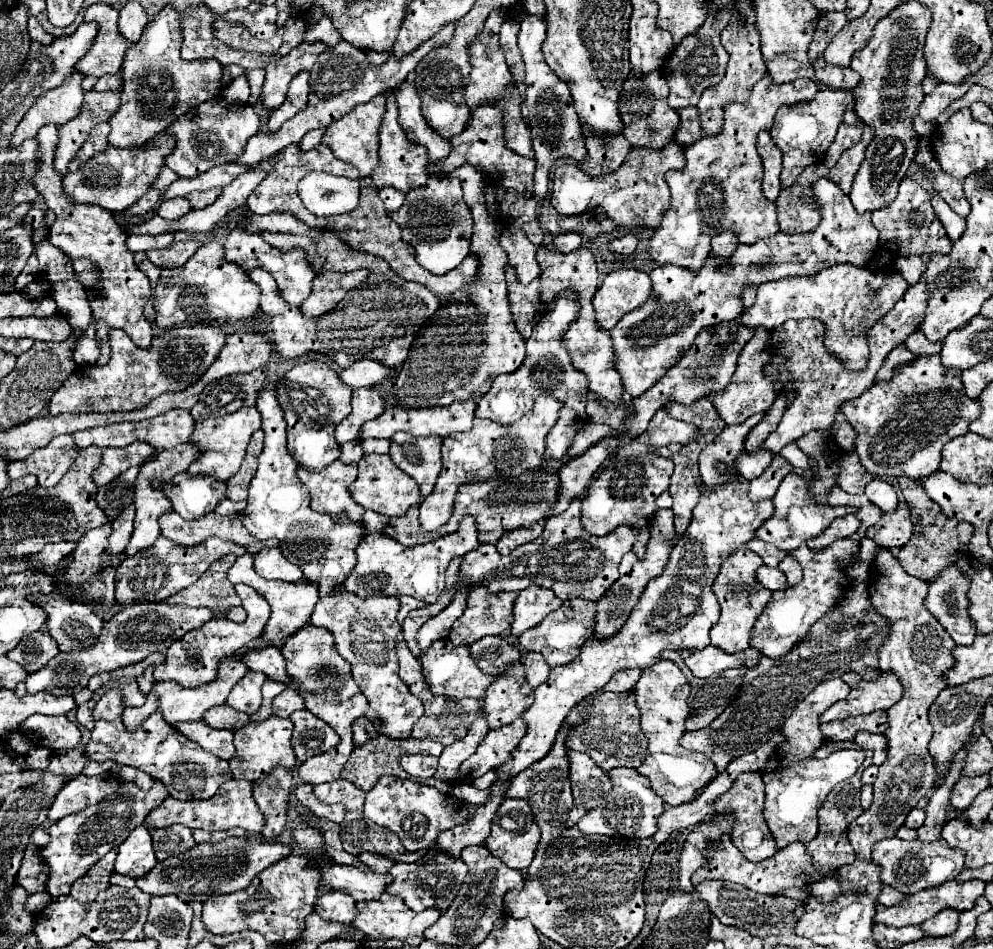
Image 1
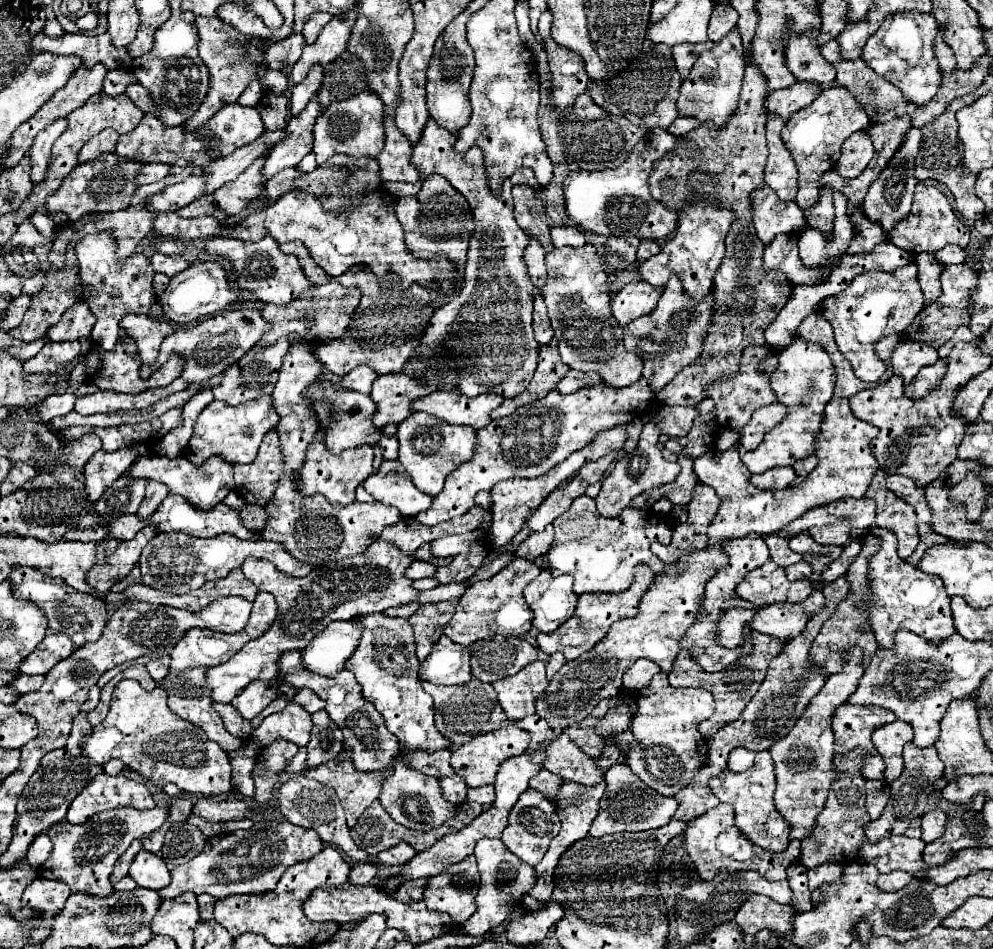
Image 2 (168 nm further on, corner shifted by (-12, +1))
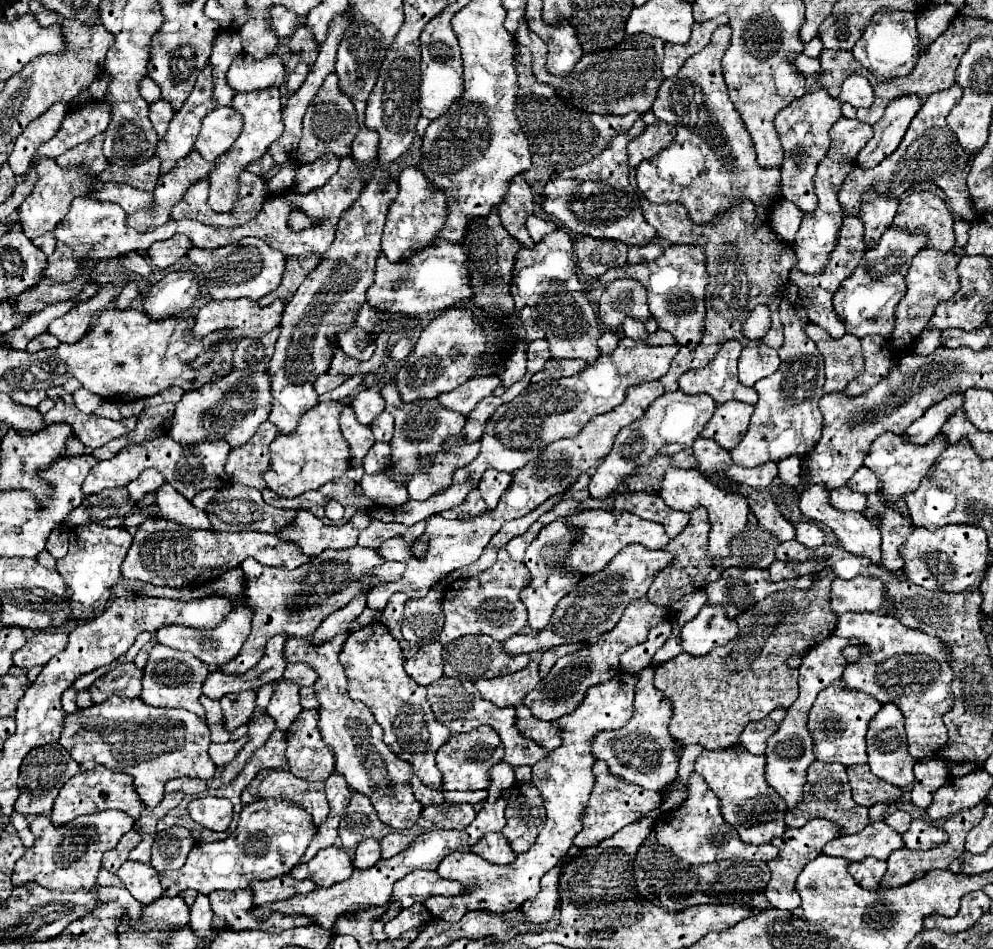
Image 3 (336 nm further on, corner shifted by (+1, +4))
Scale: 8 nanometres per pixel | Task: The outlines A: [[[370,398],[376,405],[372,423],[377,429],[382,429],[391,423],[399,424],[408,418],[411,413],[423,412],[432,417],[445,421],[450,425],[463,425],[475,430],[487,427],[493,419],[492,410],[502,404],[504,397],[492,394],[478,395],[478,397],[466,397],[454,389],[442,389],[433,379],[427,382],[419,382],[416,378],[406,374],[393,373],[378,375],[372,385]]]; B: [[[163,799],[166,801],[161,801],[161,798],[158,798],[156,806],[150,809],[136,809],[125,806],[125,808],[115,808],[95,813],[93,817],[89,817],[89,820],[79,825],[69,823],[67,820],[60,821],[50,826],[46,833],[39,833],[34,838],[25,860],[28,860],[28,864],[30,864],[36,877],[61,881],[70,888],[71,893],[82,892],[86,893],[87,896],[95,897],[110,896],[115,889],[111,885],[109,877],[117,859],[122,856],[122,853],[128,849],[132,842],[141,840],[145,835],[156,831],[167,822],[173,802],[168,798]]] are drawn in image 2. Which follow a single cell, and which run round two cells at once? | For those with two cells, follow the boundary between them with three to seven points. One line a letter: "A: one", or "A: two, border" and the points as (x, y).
A: two, border (440, 388), (415, 399), (408, 406), (411, 412)
B: two, border (47, 833), (51, 843), (51, 850), (49, 856), (41, 864), (37, 874)

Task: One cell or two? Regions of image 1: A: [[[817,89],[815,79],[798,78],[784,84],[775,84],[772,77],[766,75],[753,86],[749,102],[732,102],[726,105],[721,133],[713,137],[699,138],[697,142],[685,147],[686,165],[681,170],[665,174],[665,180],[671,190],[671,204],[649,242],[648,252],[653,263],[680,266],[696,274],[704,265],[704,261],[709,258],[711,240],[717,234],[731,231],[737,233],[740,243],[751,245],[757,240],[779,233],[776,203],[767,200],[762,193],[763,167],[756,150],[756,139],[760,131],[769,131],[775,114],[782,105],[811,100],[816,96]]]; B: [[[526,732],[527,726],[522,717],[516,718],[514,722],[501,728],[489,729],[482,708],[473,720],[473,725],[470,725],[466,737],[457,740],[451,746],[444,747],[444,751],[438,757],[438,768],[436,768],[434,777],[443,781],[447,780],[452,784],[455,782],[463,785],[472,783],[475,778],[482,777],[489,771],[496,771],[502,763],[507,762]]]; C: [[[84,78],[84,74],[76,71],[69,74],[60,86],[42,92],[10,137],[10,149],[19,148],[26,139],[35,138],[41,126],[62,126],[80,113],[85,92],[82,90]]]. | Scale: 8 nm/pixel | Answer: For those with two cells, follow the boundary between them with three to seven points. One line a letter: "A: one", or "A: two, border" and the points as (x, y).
A: one
B: two, border (489, 729), (474, 752), (459, 766), (456, 781)
C: one

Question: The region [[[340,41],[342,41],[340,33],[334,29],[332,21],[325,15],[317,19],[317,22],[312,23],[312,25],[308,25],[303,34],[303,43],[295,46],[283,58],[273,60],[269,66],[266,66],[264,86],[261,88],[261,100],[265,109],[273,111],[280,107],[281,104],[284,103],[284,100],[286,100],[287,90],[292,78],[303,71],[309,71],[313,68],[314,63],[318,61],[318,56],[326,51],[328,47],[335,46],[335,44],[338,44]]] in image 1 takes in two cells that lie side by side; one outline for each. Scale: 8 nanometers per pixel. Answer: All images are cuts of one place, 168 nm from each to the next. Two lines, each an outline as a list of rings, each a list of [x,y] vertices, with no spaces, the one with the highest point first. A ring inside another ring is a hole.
[[[325,15],[312,25],[308,25],[304,31],[303,42],[312,43],[315,41],[324,42],[328,47],[335,46],[342,41],[340,33],[334,29],[332,21]]]
[[[321,41],[303,42],[295,46],[286,56],[273,60],[266,66],[266,77],[261,100],[265,109],[271,111],[280,107],[286,100],[290,81],[303,71],[309,71],[328,46]]]

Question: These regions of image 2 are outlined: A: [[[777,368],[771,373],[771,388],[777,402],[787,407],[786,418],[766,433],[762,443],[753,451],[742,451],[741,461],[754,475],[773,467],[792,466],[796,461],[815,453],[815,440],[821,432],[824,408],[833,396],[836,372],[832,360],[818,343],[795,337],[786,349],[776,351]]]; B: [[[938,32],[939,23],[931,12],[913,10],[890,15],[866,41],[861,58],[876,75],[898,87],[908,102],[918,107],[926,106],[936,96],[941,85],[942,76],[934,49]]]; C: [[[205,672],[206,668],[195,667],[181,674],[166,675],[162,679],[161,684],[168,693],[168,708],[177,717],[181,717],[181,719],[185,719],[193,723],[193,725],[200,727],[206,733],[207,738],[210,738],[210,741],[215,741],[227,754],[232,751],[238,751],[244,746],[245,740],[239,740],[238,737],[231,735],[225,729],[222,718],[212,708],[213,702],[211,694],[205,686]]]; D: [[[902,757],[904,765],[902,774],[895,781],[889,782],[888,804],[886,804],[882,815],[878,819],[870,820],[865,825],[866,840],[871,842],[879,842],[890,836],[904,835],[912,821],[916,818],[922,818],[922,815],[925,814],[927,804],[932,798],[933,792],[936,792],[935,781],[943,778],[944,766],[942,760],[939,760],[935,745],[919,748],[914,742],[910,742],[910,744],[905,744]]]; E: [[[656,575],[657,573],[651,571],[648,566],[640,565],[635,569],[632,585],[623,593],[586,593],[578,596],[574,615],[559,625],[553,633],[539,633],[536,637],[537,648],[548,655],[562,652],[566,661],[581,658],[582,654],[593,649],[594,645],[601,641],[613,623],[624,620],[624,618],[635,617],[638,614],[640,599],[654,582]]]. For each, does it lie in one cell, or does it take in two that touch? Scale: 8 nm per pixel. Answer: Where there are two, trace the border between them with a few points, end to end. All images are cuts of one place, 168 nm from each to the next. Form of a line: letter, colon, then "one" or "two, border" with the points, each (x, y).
A: one
B: one
C: one
D: one
E: one

